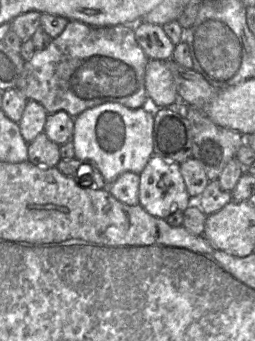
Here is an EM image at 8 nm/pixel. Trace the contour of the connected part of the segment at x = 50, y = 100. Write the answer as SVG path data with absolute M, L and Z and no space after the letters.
M71 20L61 34L53 38L50 44L43 50L36 50L34 55L28 61L25 61L23 72L17 82L16 88L21 90L28 100L34 100L40 103L49 113L56 113L58 111L65 111L71 117L75 118L84 110L98 106L104 103L118 103L129 109L142 108L147 100L147 93L145 88L145 71L149 58L138 45L134 35L135 25L116 25L112 27L95 27L89 26L82 22Z

